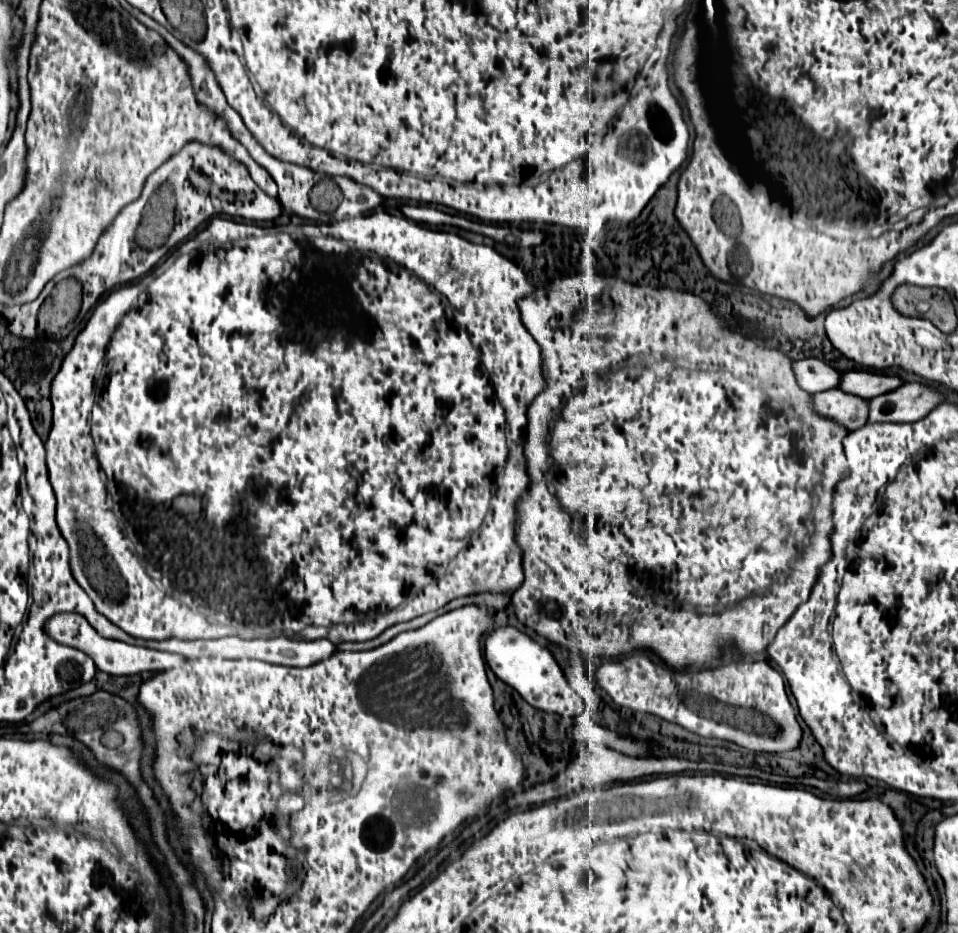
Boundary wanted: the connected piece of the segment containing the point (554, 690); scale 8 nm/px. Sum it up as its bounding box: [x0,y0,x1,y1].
[484,626,584,718]

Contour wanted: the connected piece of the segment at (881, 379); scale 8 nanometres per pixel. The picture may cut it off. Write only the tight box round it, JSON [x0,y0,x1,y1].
[838,370,902,398]

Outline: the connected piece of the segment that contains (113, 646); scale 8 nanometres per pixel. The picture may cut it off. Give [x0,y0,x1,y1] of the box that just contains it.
[44,612,184,676]

